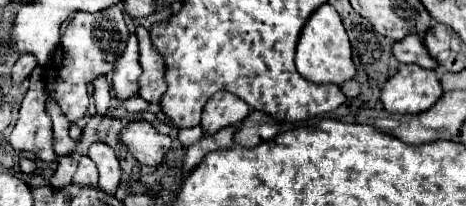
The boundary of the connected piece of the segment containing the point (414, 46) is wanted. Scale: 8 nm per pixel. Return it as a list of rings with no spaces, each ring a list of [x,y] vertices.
[[[414,33],[400,39],[400,41],[394,41],[392,53],[400,63],[416,63],[416,65],[426,67],[426,69],[436,69],[438,67],[438,63],[428,55],[428,51],[422,43],[422,37],[418,37]]]

